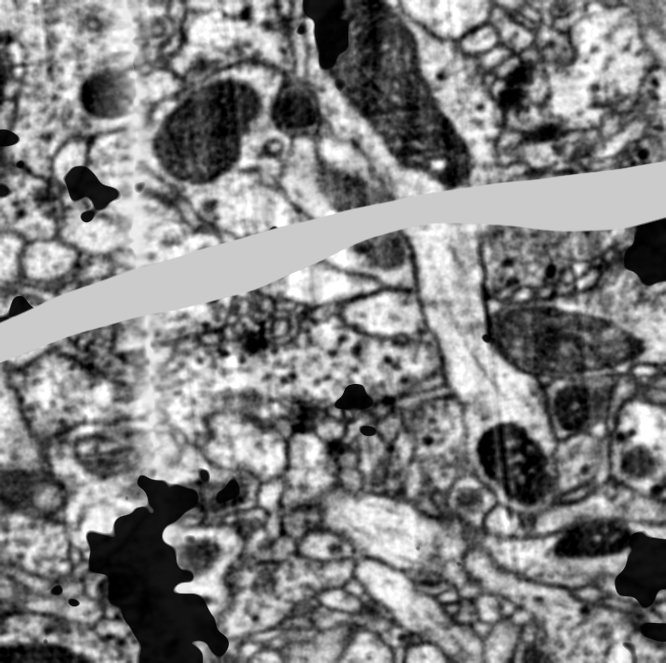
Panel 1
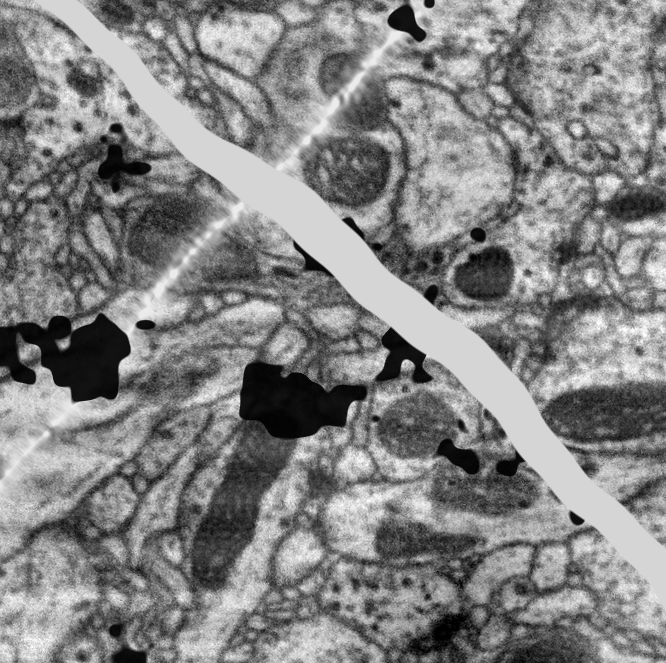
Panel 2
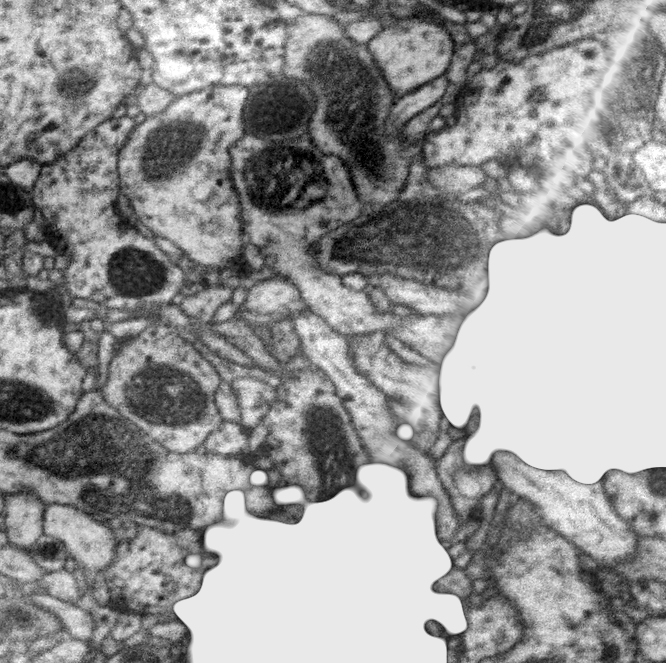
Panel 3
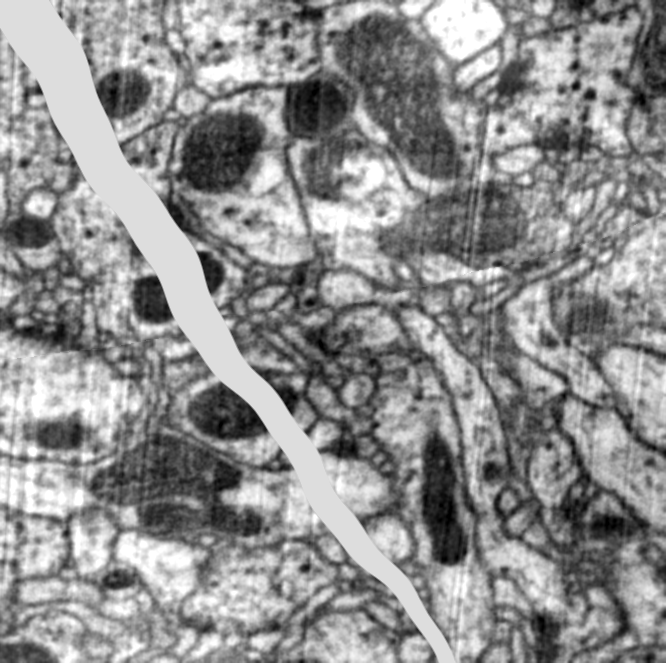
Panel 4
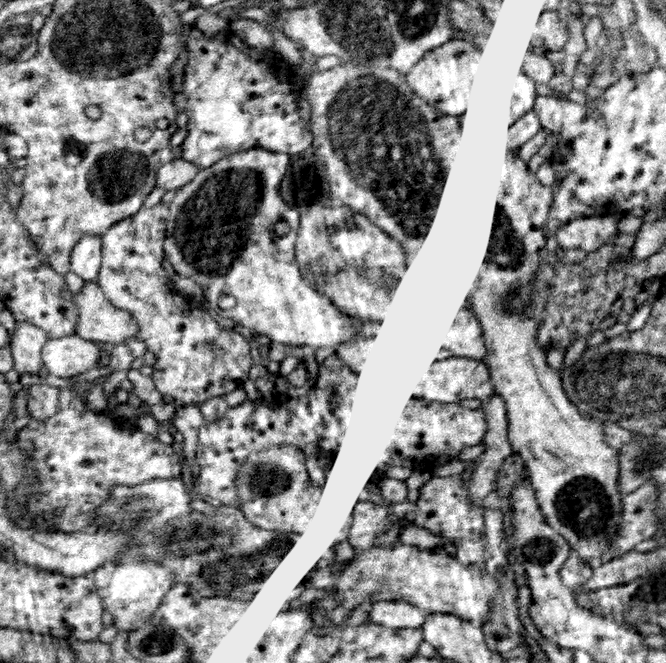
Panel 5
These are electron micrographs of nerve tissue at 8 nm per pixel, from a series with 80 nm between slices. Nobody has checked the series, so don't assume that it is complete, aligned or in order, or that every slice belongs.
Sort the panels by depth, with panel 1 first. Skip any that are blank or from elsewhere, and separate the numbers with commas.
1, 5, 4, 3, 2

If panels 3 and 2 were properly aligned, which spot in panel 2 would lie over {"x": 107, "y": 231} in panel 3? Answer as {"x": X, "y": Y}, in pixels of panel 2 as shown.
{"x": 518, "y": 235}

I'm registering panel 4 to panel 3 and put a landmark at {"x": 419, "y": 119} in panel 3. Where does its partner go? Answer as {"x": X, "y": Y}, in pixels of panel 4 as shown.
{"x": 471, "y": 97}

